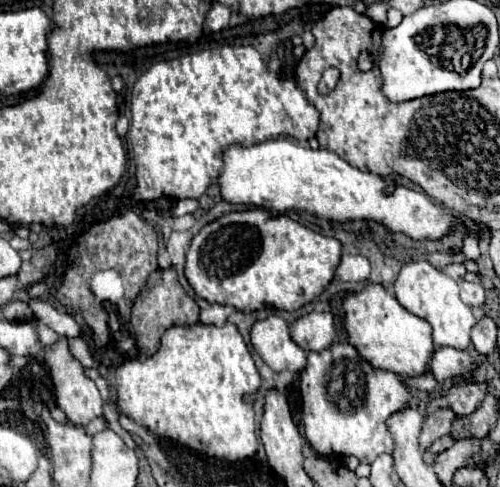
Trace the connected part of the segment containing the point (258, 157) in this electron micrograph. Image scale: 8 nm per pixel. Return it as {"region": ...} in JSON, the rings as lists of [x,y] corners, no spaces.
{"region":[[[269,139],[255,147],[227,147],[227,151],[223,151],[223,163],[219,185],[223,199],[229,203],[255,205],[279,213],[289,209],[307,211],[339,223],[355,219],[377,221],[415,241],[439,241],[461,225],[451,211],[433,203],[425,193],[413,191],[401,183],[395,183],[393,193],[387,193],[389,177],[361,171],[327,149],[305,149],[287,139]]]}

